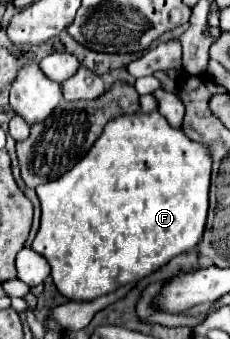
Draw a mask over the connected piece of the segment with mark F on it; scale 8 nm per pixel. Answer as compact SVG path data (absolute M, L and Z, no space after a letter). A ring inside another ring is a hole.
M154 110L150 114L144 114L144 112L124 114L122 118L116 118L114 122L106 124L102 138L98 138L98 142L94 142L94 146L90 148L90 154L86 154L86 158L82 158L82 162L78 162L78 166L68 170L62 178L58 178L54 182L46 182L36 188L36 194L42 204L42 222L40 222L40 230L36 234L36 238L34 238L32 250L42 254L48 260L48 264L52 266L52 278L62 296L66 296L70 300L94 300L98 296L110 294L128 282L134 282L134 280L140 280L140 278L152 274L154 270L158 270L160 266L170 262L174 256L196 248L196 244L202 238L204 224L206 224L210 172L212 172L210 148L206 144L198 144L198 142L190 140L182 128L172 128L158 110Z

